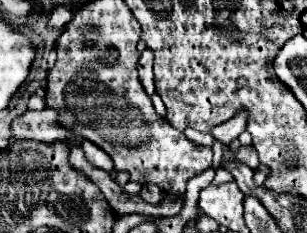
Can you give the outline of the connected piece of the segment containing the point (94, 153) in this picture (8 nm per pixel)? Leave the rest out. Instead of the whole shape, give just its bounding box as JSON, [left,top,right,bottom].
[82,140,114,172]

